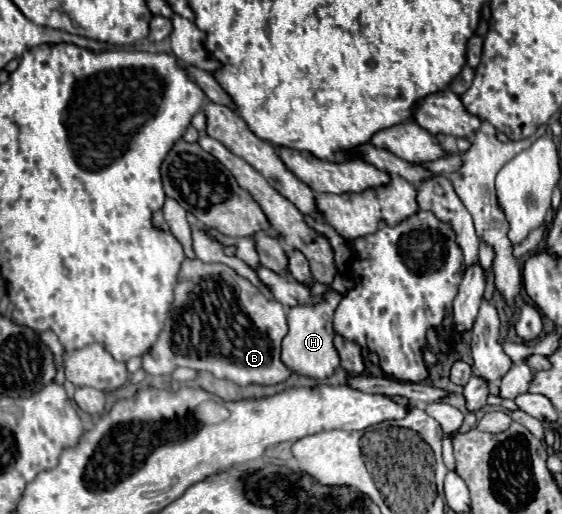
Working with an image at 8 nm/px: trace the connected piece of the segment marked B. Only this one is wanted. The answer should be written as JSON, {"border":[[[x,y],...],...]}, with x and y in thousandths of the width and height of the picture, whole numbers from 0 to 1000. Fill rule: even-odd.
{"border":[[[331,504],[317,531],[310,558],[310,589],[295,617],[292,640],[274,675],[253,695],[260,730],[302,730],[313,714],[338,714],[349,722],[374,722],[384,733],[409,737],[423,749],[495,749],[505,745],[523,722],[512,722],[498,698],[498,667],[512,648],[505,597],[495,586],[477,586],[445,547],[420,535],[416,523],[395,512],[363,512],[356,504]],[[395,621],[427,621],[427,636],[391,632]]]}

